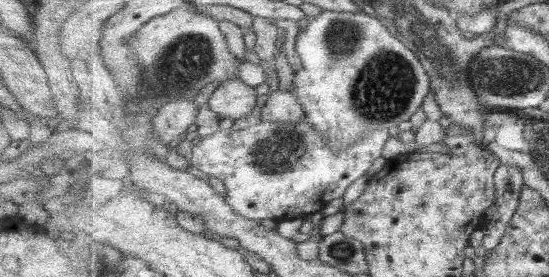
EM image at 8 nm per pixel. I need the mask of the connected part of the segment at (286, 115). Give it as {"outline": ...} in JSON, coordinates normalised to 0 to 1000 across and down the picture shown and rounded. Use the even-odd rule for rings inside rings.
{"outline":[[[532,314],[519,325],[499,325],[477,386],[475,430],[486,440],[519,440],[539,448],[559,430],[556,390],[545,368],[545,347],[534,336]]]}

